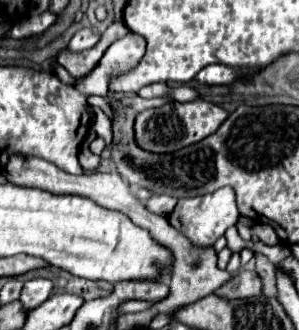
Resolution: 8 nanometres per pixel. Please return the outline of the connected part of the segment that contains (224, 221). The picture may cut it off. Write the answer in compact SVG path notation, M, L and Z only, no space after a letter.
M224 186L212 194L204 194L204 196L196 196L196 198L182 198L182 200L178 200L174 212L168 216L168 224L178 228L178 232L182 232L192 244L198 244L200 248L208 248L220 236L224 236L226 228L230 228L238 222L240 214L238 214L234 196L236 196L234 190L230 186Z

